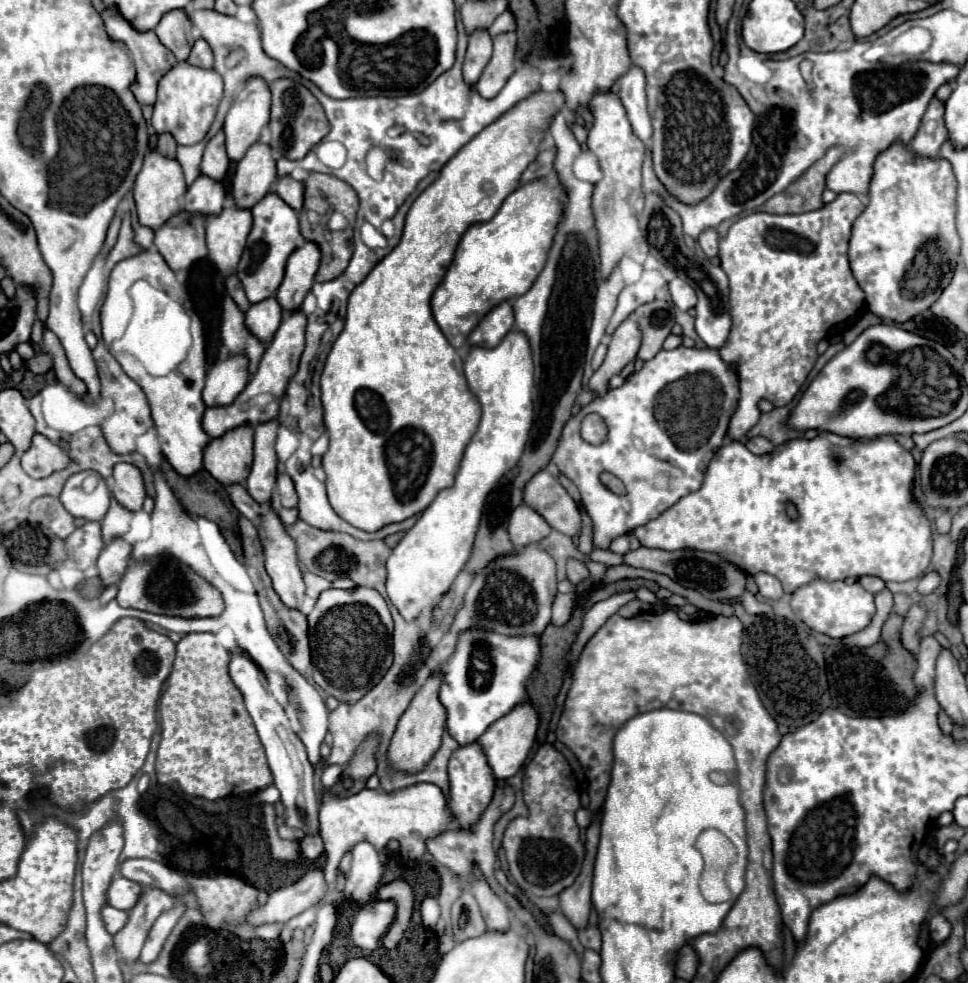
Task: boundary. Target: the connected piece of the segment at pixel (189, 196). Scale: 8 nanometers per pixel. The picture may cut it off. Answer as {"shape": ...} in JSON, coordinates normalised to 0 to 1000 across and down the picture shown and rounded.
{"shape":[[[207,178],[192,194],[190,198],[190,207],[188,213],[192,217],[205,217],[209,221],[217,221],[217,219],[227,219],[229,211],[231,211],[231,190],[225,184],[217,184],[217,180]]]}

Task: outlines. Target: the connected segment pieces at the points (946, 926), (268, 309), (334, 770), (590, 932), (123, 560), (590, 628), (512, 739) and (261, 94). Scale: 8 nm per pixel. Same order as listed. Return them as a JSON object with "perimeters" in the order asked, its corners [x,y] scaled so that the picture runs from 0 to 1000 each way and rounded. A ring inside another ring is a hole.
{"perimeters":[[[[965,931],[961,935],[961,953],[965,955],[977,955],[981,951],[981,939],[973,931]]],[[[283,302],[260,310],[254,316],[254,333],[269,347],[279,347],[291,329],[291,312]]],[[[339,778],[339,780],[335,782],[335,786],[333,786],[333,799],[335,799],[337,803],[343,801],[343,799],[347,799],[351,786],[353,786],[353,780],[351,780],[351,778]]],[[[603,943],[597,947],[597,953],[599,953],[599,959],[605,963],[605,965],[614,965],[614,967],[620,967],[620,945],[618,943]]],[[[118,548],[105,558],[99,577],[101,577],[101,587],[107,597],[120,595],[124,591],[124,587],[128,585],[132,577],[134,563],[136,563],[136,554],[130,552],[128,548]]],[[[651,601],[651,603],[640,603],[640,605],[632,605],[632,607],[628,607],[626,611],[616,613],[616,615],[603,626],[603,636],[601,636],[601,640],[599,640],[599,644],[597,644],[595,654],[593,654],[591,660],[589,660],[589,668],[591,668],[591,670],[597,670],[601,658],[605,656],[605,652],[607,652],[643,615],[651,613],[653,609],[657,609],[657,603],[655,603],[655,601]]],[[[548,715],[535,717],[535,721],[531,721],[531,725],[525,725],[523,729],[514,731],[510,738],[506,738],[506,742],[502,742],[502,746],[498,746],[494,750],[492,756],[498,760],[510,792],[527,792],[535,786],[535,782],[543,774],[543,770],[552,758],[554,740],[556,740],[554,731],[556,731],[556,727]]],[[[273,80],[254,82],[231,125],[233,156],[238,164],[248,164],[254,154],[267,143],[269,133],[279,119],[279,91]]]]}

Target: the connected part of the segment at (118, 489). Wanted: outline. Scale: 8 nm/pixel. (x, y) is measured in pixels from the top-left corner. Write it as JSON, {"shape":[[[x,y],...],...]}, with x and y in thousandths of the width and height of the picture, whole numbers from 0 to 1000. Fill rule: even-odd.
{"shape":[[[122,471],[118,473],[116,485],[118,485],[118,495],[116,495],[118,508],[136,522],[147,520],[147,512],[151,506],[147,481],[134,471]]]}

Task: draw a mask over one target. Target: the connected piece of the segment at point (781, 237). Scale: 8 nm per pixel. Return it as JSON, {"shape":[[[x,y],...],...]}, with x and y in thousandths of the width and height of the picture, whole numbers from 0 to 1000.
{"shape":[[[868,196],[860,207],[849,213],[826,217],[826,219],[795,219],[775,217],[764,221],[744,247],[746,274],[754,286],[754,308],[756,308],[756,337],[754,347],[742,355],[744,363],[760,371],[764,386],[762,416],[754,426],[752,447],[764,449],[773,436],[783,428],[783,408],[793,406],[800,414],[808,414],[820,406],[841,373],[845,359],[843,351],[855,341],[870,341],[876,337],[895,316],[893,298],[880,282],[876,270],[876,245],[882,223],[895,213],[895,202],[882,196]]]}

